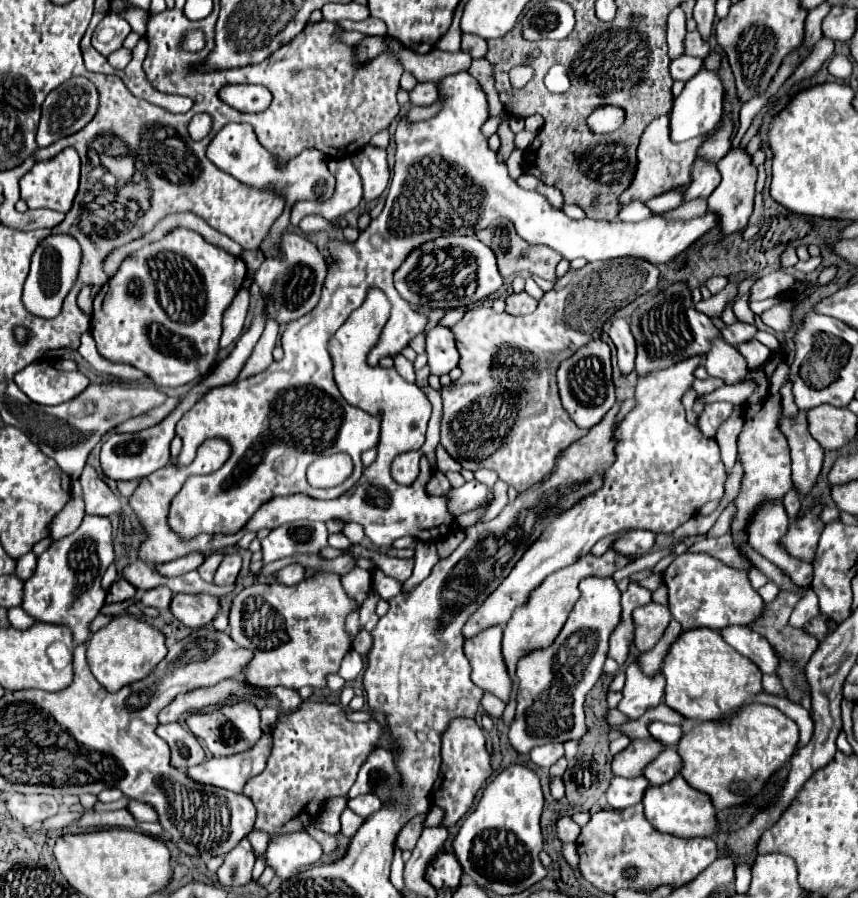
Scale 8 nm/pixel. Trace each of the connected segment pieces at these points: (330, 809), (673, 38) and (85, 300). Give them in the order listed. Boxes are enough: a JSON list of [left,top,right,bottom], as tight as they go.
[[316,797,348,835],[668,7,686,59],[78,285,92,315]]

